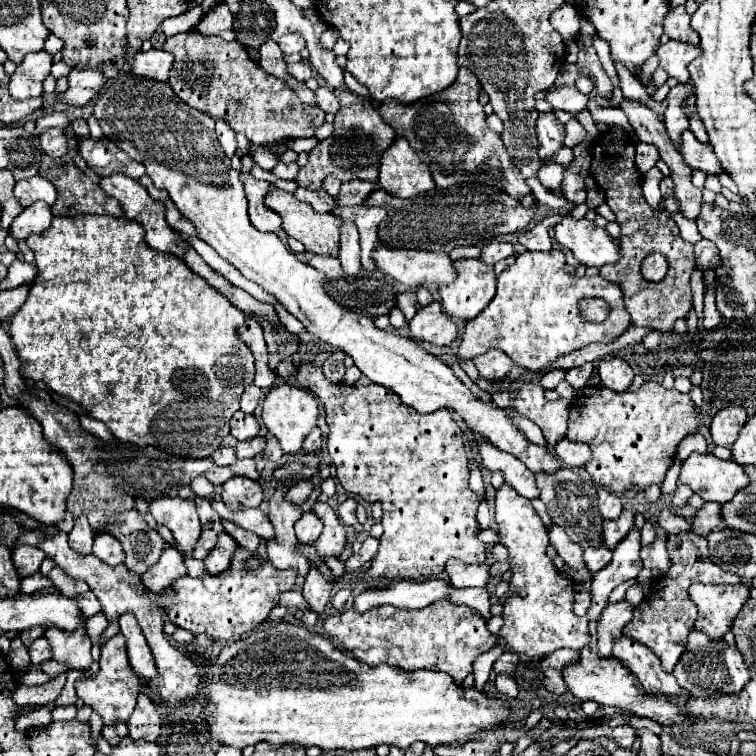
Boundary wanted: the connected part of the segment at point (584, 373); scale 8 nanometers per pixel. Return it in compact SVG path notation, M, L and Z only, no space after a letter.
M587 362L587 364L583 364L583 366L579 366L579 368L571 370L571 372L567 372L567 382L569 382L575 390L579 390L579 388L583 388L583 386L587 384L587 378L589 378L591 372L593 372L593 364Z

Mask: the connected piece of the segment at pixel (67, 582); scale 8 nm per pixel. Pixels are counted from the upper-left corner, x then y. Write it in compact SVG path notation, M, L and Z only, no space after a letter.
M55 566L51 572L49 572L49 580L53 582L53 586L57 586L57 590L65 596L81 596L89 590L89 586L85 582L77 582L73 578L69 578L59 566Z

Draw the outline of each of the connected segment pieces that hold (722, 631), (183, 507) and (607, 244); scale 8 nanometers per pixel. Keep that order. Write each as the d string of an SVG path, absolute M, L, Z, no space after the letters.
M745 582L733 586L693 584L689 596L699 608L695 630L703 630L711 640L721 640L731 630L743 602L749 600L749 590L751 586Z
M159 498L153 500L149 508L157 524L163 524L173 532L175 542L183 550L183 558L191 558L201 536L201 522L195 510L195 502L183 498Z
M565 216L555 226L555 240L569 248L583 266L601 268L605 264L615 264L621 258L619 242L611 238L605 228L595 226L595 222L587 218L575 220Z

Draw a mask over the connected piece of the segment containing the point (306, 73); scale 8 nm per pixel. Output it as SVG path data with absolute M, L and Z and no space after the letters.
M307 62L289 64L289 72L291 72L297 80L301 80L301 82L307 82L307 80L313 76L313 70L311 70L311 66L309 66Z

